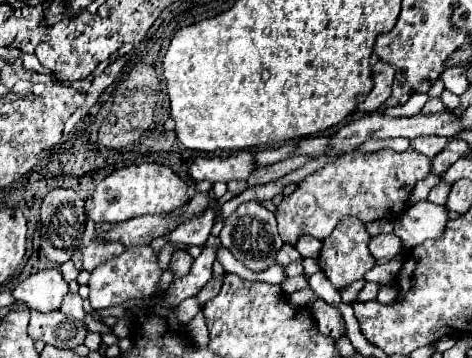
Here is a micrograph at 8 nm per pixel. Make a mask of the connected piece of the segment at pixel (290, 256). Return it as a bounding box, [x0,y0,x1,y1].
[279,244,303,266]

